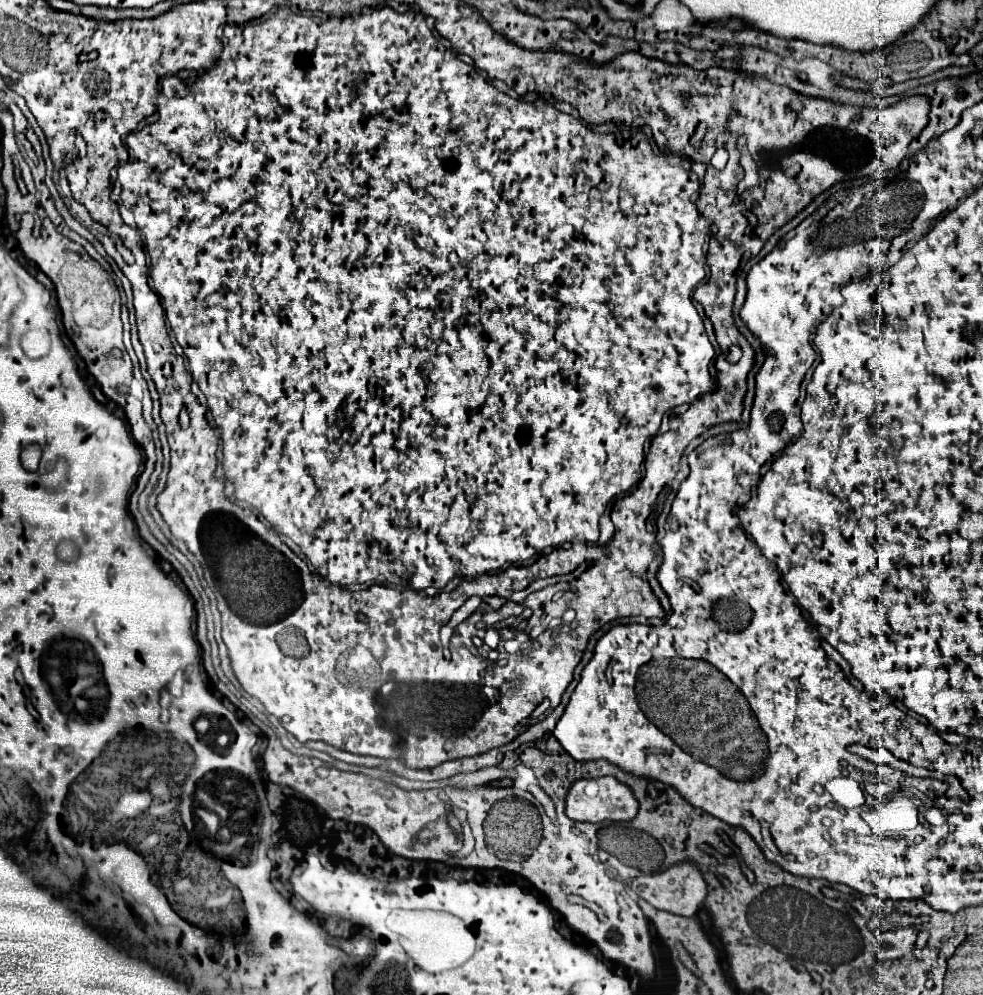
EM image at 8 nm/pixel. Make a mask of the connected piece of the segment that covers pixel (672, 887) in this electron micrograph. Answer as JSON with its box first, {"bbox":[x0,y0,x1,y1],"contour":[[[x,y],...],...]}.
{"bbox":[631,862,707,916],"contour":[[[681,862],[681,864],[675,864],[671,866],[669,870],[665,872],[659,872],[659,874],[643,874],[643,876],[637,876],[633,882],[631,882],[631,890],[647,900],[651,906],[655,906],[657,910],[663,910],[663,912],[671,912],[671,914],[677,914],[677,916],[695,916],[707,896],[707,884],[701,876],[701,872],[697,870],[695,864],[691,862]]]}

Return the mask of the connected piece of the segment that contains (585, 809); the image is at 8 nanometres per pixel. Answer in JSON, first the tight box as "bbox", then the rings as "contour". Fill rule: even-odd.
{"bbox":[565,776,639,824],"contour":[[[603,776],[597,780],[577,780],[571,784],[565,798],[565,814],[575,822],[589,822],[589,824],[599,824],[605,820],[627,822],[635,818],[637,808],[639,804],[633,792],[621,782],[617,782],[613,776]]]}

